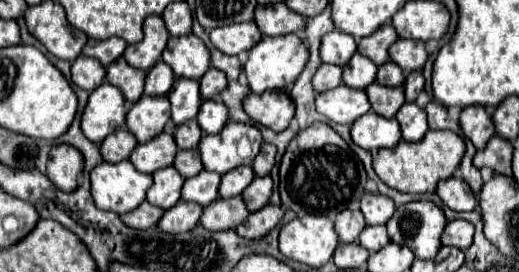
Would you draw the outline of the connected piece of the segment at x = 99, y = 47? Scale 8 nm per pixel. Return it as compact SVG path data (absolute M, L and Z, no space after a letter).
M114 36L114 38L106 38L106 40L90 38L90 40L86 42L82 54L100 60L102 66L108 66L110 62L114 62L116 58L120 58L124 50L126 50L126 42L124 42L122 38L118 38L118 36Z

